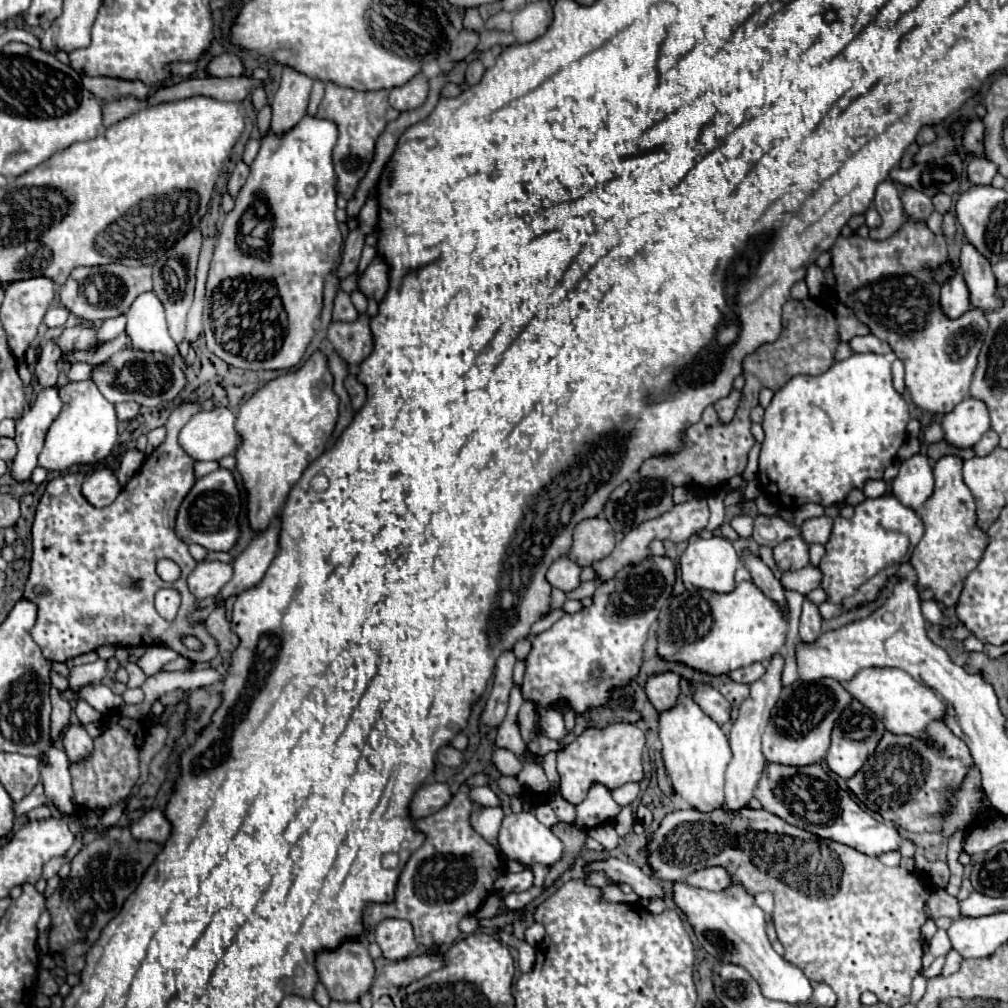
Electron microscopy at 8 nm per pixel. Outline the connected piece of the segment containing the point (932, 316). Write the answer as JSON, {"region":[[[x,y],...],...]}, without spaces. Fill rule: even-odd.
{"region":[[[906,221],[892,237],[884,241],[862,239],[858,235],[838,237],[832,253],[832,269],[838,279],[834,293],[840,303],[852,307],[856,317],[866,323],[876,337],[890,343],[896,357],[906,367],[906,389],[916,407],[926,409],[930,413],[950,413],[960,401],[968,399],[970,381],[974,375],[974,367],[978,361],[978,351],[982,347],[982,339],[986,335],[986,315],[984,311],[970,309],[958,319],[946,319],[940,309],[940,285],[934,283],[930,271],[924,265],[936,267],[948,261],[946,241],[942,235],[934,235],[924,221]]]}

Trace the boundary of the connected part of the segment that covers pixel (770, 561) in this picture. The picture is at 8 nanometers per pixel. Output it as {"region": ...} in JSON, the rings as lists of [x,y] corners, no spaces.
{"region":[[[760,546],[758,554],[760,558],[764,561],[764,563],[766,563],[766,565],[768,565],[770,569],[772,569],[774,576],[777,579],[780,579],[782,573],[781,571],[778,571],[778,568],[776,567],[776,563],[773,558],[772,549],[770,547]]]}

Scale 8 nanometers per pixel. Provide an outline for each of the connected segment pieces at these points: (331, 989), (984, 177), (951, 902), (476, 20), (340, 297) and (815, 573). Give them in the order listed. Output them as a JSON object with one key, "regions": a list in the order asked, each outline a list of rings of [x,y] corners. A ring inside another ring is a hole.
{"regions":[[[[346,939],[336,949],[318,951],[316,953],[316,971],[318,971],[320,981],[326,985],[330,997],[338,999],[338,1001],[360,999],[370,989],[372,979],[374,979],[372,957],[368,955],[368,951],[360,939]]],[[[986,157],[968,161],[968,179],[972,185],[990,185],[996,173],[998,173],[998,167]]],[[[934,889],[924,905],[924,913],[928,919],[938,919],[942,915],[946,917],[952,917],[952,919],[958,919],[960,917],[960,905],[958,905],[958,899],[948,895],[944,889]]],[[[468,7],[466,17],[464,17],[464,27],[478,27],[478,29],[484,27],[484,21],[482,21],[482,17],[480,17],[476,7]]],[[[342,289],[336,293],[334,299],[334,309],[332,309],[332,321],[354,321],[358,317],[358,311],[354,309],[350,295],[344,293]]],[[[808,563],[806,567],[802,567],[798,571],[786,571],[780,579],[780,583],[786,589],[798,591],[802,595],[808,595],[810,591],[818,589],[820,581],[822,581],[822,571],[820,571],[820,567],[814,567],[812,563]]]]}

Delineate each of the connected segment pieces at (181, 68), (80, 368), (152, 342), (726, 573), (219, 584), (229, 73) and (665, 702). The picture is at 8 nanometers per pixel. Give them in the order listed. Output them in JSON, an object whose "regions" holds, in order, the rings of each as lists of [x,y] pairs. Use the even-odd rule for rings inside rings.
{"regions":[[[[176,63],[176,65],[170,65],[170,71],[174,75],[180,75],[180,77],[192,77],[196,73],[196,65],[194,63]]],[[[74,363],[70,373],[68,373],[68,379],[70,381],[82,381],[82,379],[90,379],[92,373],[94,373],[96,365],[90,365],[90,363]]],[[[148,291],[142,293],[126,313],[126,333],[130,347],[144,353],[162,353],[168,357],[178,355],[178,347],[168,333],[166,313],[160,299]]],[[[710,537],[710,539],[690,539],[686,551],[680,557],[680,569],[682,569],[682,581],[690,583],[698,589],[710,589],[716,593],[730,593],[734,583],[734,573],[740,565],[740,557],[734,551],[732,543],[726,537]]],[[[200,561],[188,577],[188,589],[198,599],[218,595],[220,589],[232,579],[232,565],[220,561]]],[[[224,53],[210,63],[208,71],[214,77],[242,77],[246,73],[246,67],[240,57],[232,55],[232,53]]],[[[672,671],[656,673],[646,679],[646,695],[650,703],[658,709],[664,711],[666,707],[672,707],[680,695],[680,675]]]]}

